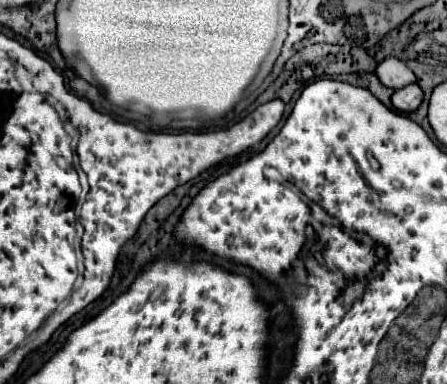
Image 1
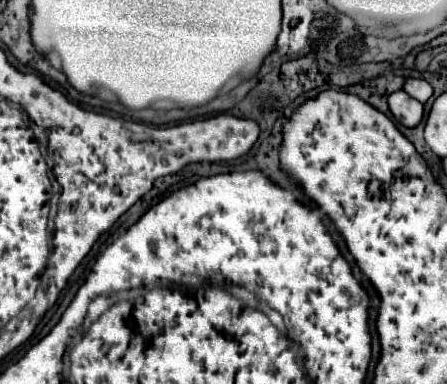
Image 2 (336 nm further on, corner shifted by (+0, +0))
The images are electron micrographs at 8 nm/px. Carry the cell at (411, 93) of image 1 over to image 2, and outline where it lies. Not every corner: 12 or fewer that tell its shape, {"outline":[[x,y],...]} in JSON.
{"outline":[[404,91],[388,97],[392,115],[406,127],[416,127],[424,105]]}

